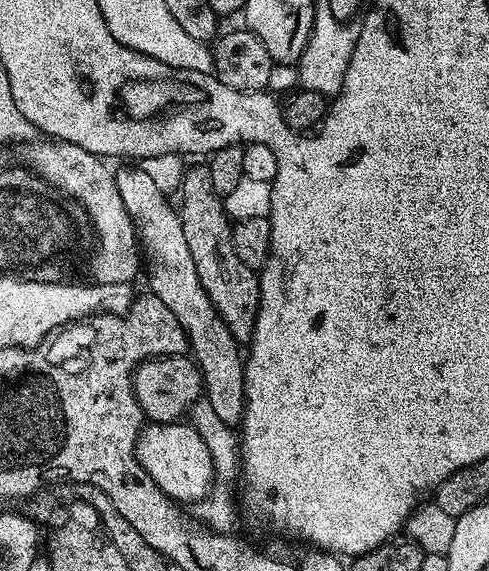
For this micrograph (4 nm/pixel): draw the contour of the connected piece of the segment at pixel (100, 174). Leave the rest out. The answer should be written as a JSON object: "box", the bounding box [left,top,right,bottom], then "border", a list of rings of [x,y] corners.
{"box":[28,140,142,284],"border":[[[40,140],[28,150],[28,158],[32,161],[31,169],[43,181],[53,186],[59,182],[60,186],[71,191],[77,197],[84,199],[86,212],[91,229],[96,229],[96,255],[92,258],[92,276],[93,283],[118,284],[119,282],[132,282],[135,274],[142,270],[142,250],[138,245],[137,232],[135,224],[132,223],[131,217],[127,214],[126,205],[122,202],[122,196],[119,195],[116,175],[110,169],[109,163],[104,158],[86,152],[85,148],[78,148],[78,144],[70,144],[59,140]]]}

